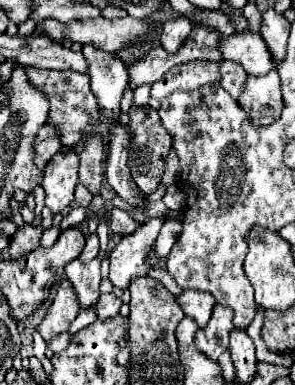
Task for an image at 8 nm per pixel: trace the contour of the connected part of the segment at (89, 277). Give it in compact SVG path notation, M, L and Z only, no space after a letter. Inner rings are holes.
M95 258L89 264L79 264L73 260L67 264L65 274L75 288L81 308L93 308L99 298L99 280L101 280L101 260Z

